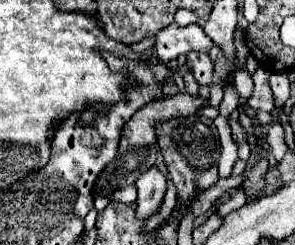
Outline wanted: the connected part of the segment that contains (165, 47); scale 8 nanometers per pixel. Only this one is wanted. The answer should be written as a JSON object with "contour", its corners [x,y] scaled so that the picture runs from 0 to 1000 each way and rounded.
{"contour":[[[580,94],[525,143],[525,184],[512,216],[546,249],[580,249],[641,208],[708,208],[708,200],[715,159],[688,135],[675,102],[614,110],[600,94]]]}

